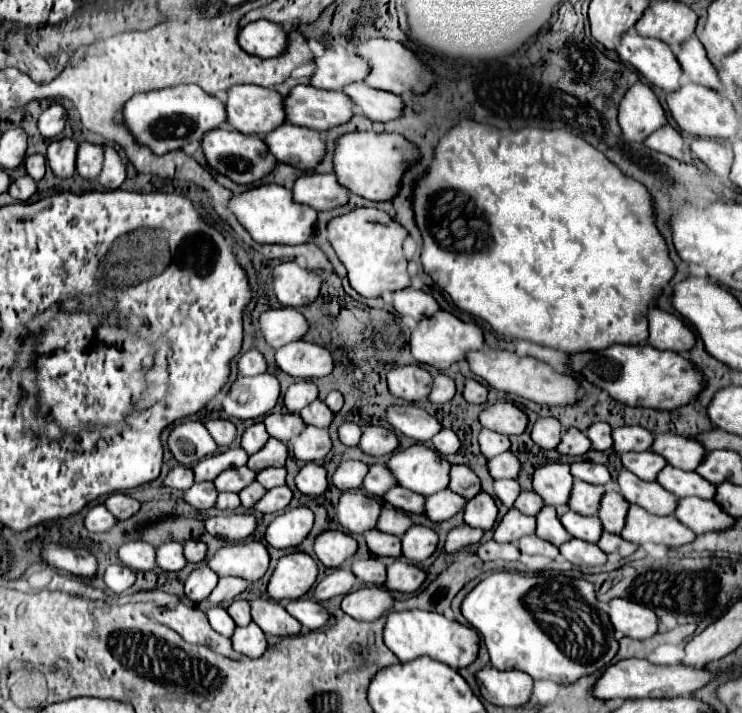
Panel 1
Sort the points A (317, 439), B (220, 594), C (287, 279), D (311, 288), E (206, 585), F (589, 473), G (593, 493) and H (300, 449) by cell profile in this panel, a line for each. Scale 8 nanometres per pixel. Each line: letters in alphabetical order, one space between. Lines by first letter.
A H
B
C D
E
F
G

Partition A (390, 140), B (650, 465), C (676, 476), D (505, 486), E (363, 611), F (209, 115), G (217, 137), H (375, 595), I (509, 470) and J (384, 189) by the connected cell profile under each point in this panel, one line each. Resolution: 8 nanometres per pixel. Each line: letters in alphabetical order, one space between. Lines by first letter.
A J
B
C
D
E H
F
G
I

